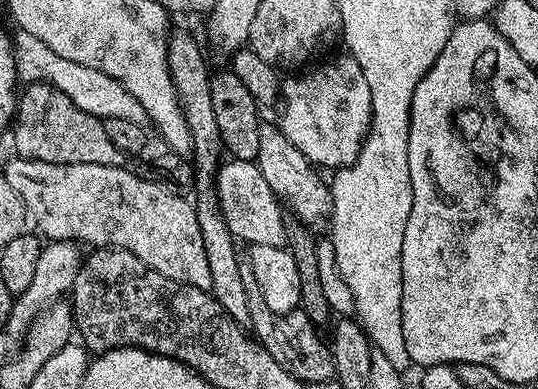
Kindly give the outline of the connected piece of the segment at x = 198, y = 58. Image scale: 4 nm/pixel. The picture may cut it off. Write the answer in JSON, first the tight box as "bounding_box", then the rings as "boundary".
{"bounding_box":[166,29,250,327],"boundary":[[[177,29],[169,34],[166,54],[172,83],[176,87],[178,102],[190,131],[192,161],[196,166],[193,192],[198,195],[194,210],[200,223],[200,235],[204,235],[204,253],[208,255],[208,267],[212,270],[212,294],[236,324],[246,327],[250,325],[250,308],[244,291],[243,268],[238,265],[239,246],[236,244],[236,238],[228,231],[228,223],[216,204],[216,178],[220,168],[218,156],[223,155],[224,148],[219,140],[215,112],[212,109],[212,70],[206,66],[206,57],[202,54],[197,39],[188,30]]]}

